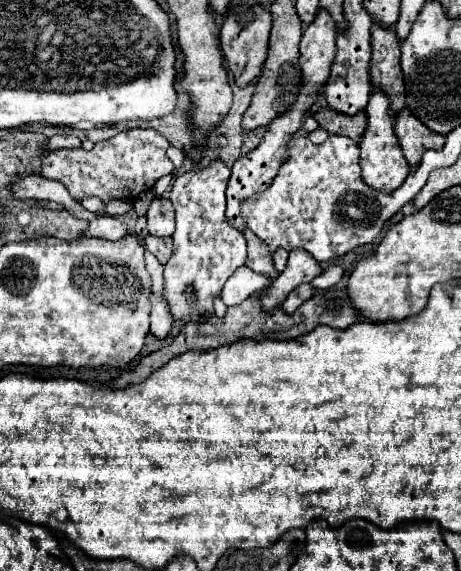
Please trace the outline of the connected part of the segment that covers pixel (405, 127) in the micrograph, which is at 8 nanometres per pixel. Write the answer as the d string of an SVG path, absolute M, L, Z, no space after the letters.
M408 108L400 110L400 114L396 114L396 118L392 120L394 120L394 130L400 140L402 152L412 168L416 166L416 162L420 162L424 150L428 148L440 150L440 146L444 146L444 136L432 134L432 130L428 130L416 116L412 116Z

